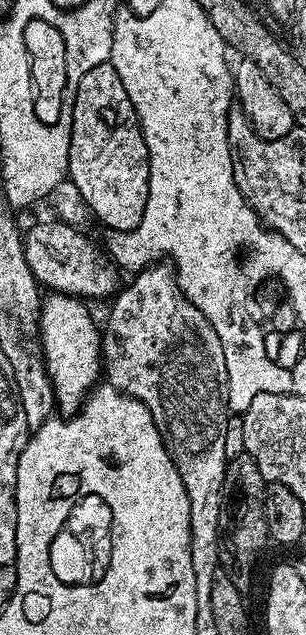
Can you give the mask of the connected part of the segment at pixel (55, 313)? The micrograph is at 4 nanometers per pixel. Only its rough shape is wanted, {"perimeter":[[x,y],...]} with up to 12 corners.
{"perimeter":[[84,300],[41,307],[43,362],[58,402],[98,384],[102,334]]}

